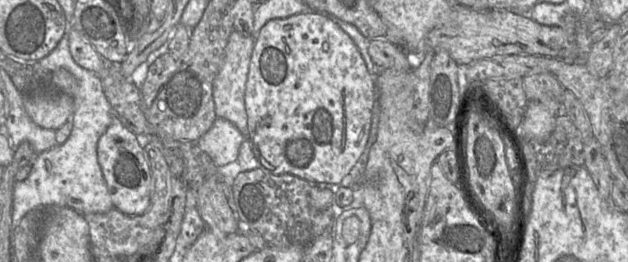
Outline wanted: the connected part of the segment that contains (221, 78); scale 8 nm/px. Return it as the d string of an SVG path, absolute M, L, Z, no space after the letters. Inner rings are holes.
M233 30L228 39L223 63L213 82L213 100L216 116L233 123L245 139L248 139L248 125L244 96L254 43L253 36L244 36Z

